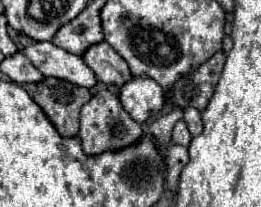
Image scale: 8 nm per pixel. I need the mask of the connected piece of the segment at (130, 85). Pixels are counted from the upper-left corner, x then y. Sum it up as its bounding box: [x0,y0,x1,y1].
[120,77,164,123]

